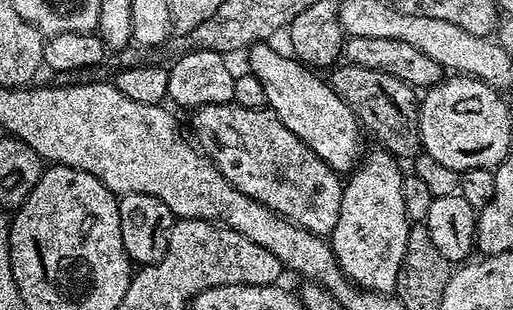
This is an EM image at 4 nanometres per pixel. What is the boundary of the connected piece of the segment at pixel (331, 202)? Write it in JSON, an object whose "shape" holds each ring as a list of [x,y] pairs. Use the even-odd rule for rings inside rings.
{"shape":[[[232,102],[196,108],[190,116],[191,128],[195,131],[194,143],[235,188],[318,236],[326,237],[337,226],[344,186],[340,173],[334,172],[309,145],[301,142],[301,138],[297,138],[297,134],[293,134],[293,130],[289,130],[289,126],[285,126],[270,108],[246,108]]]}

